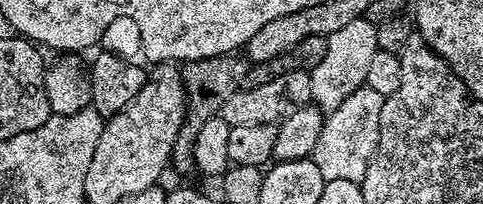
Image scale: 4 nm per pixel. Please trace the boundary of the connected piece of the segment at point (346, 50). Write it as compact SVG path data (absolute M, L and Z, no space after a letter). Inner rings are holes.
M364 17L352 19L352 23L347 23L340 31L336 31L332 36L326 38L326 50L324 59L316 63L316 67L309 70L310 82L312 83L311 102L323 111L329 111L340 107L352 91L356 91L360 86L366 84L368 67L371 65L372 55L379 51L378 40L376 39L377 25Z

